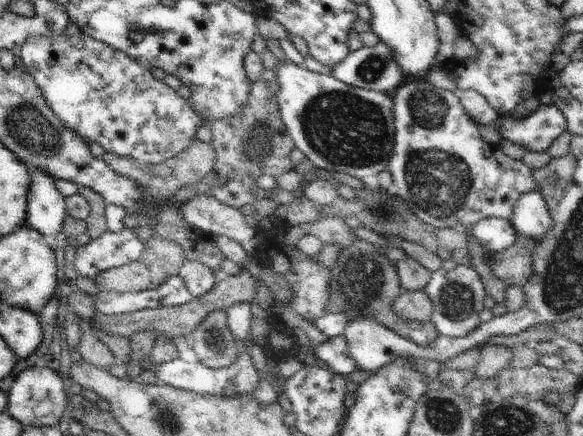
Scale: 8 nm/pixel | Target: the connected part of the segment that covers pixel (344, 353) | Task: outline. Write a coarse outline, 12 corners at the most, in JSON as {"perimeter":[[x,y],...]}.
{"perimeter":[[344,333],[308,351],[318,363],[346,375],[360,370]]}

